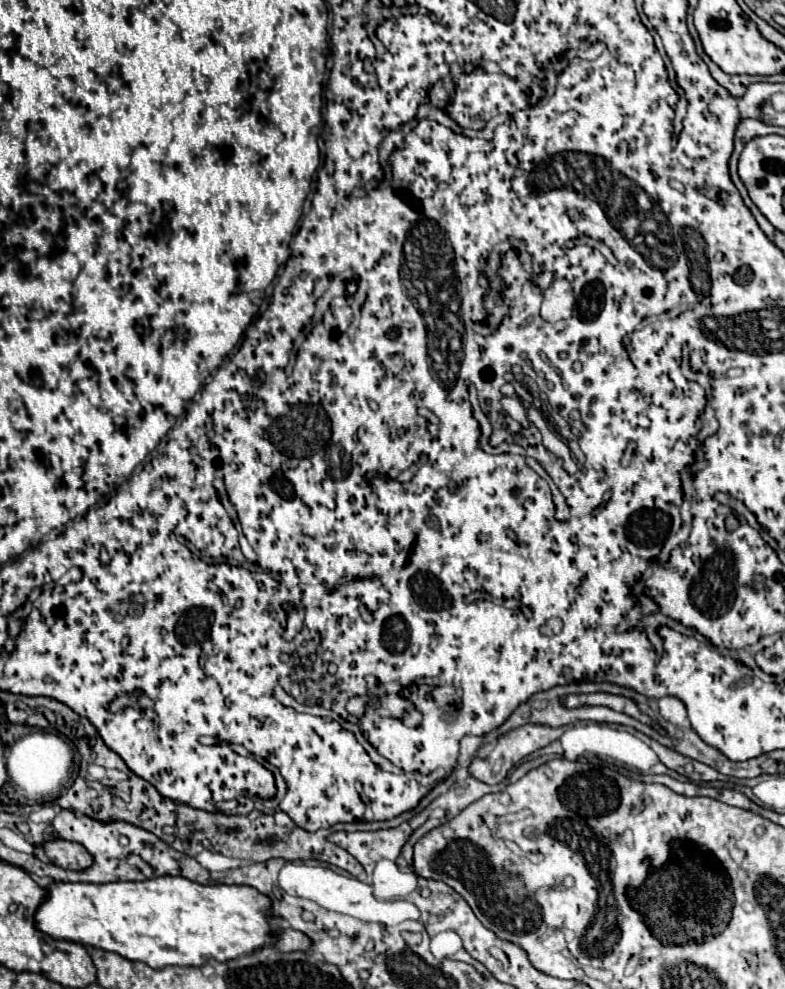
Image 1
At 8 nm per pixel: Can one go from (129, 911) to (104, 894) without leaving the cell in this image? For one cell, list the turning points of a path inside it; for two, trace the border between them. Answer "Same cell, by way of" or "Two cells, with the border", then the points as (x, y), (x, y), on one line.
Same cell, by way of (113, 907)

